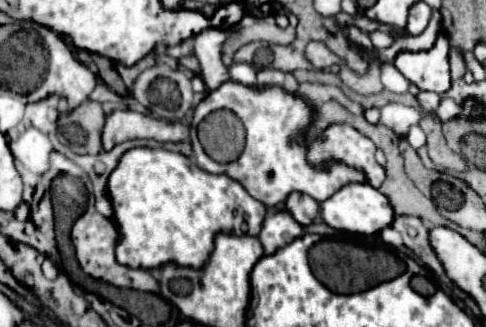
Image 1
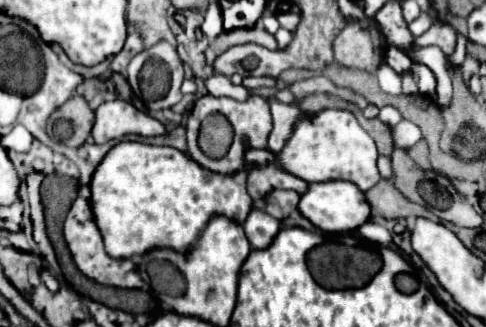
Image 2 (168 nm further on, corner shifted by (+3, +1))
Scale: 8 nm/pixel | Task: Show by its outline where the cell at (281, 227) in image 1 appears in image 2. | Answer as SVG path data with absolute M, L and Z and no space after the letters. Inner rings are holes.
M252 210L244 222L244 232L246 232L252 248L268 248L268 244L272 244L272 240L276 238L276 232L280 232L280 228L282 228L280 220L268 216L262 210Z

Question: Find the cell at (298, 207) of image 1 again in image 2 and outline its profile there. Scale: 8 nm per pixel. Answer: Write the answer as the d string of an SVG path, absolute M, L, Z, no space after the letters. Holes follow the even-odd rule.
M272 190L264 200L266 200L266 212L278 220L284 220L298 208L300 194L292 190Z

